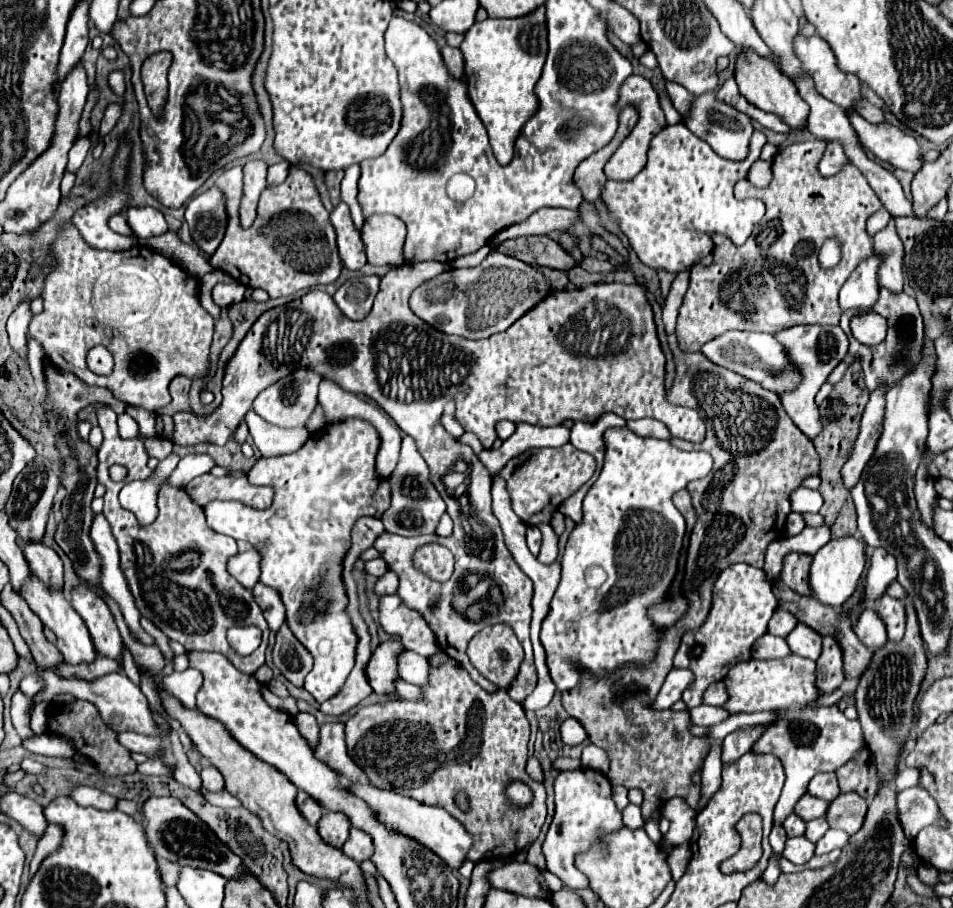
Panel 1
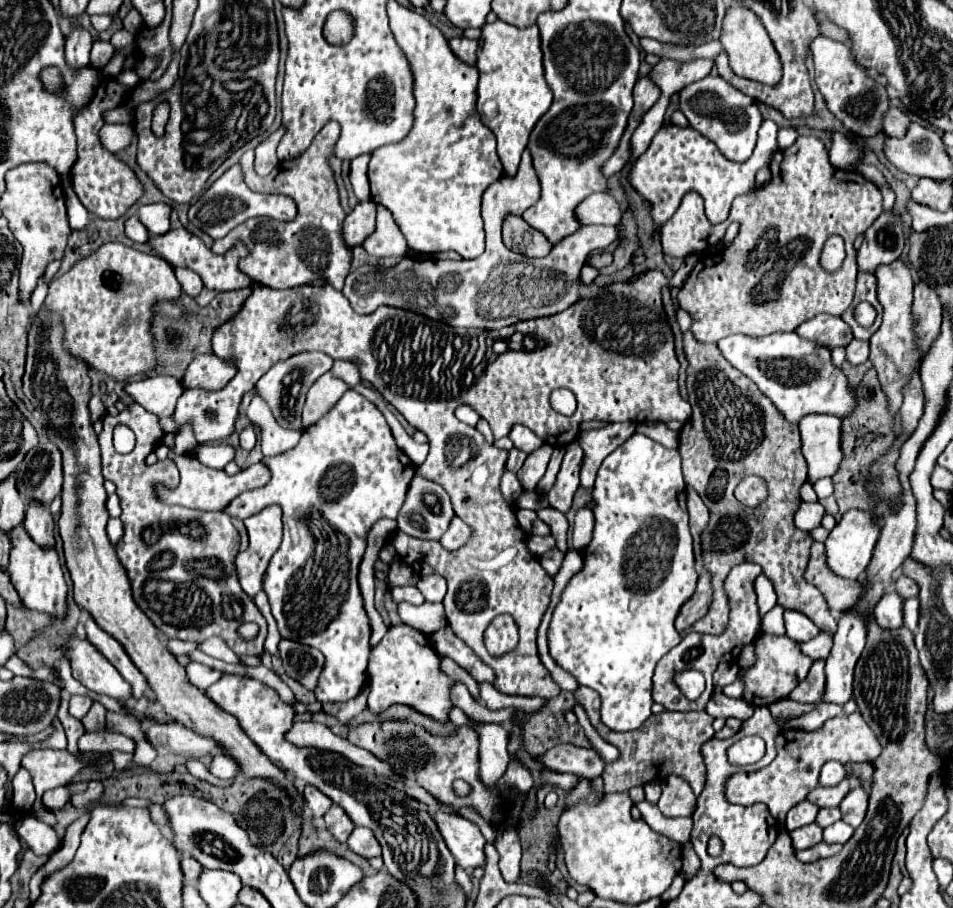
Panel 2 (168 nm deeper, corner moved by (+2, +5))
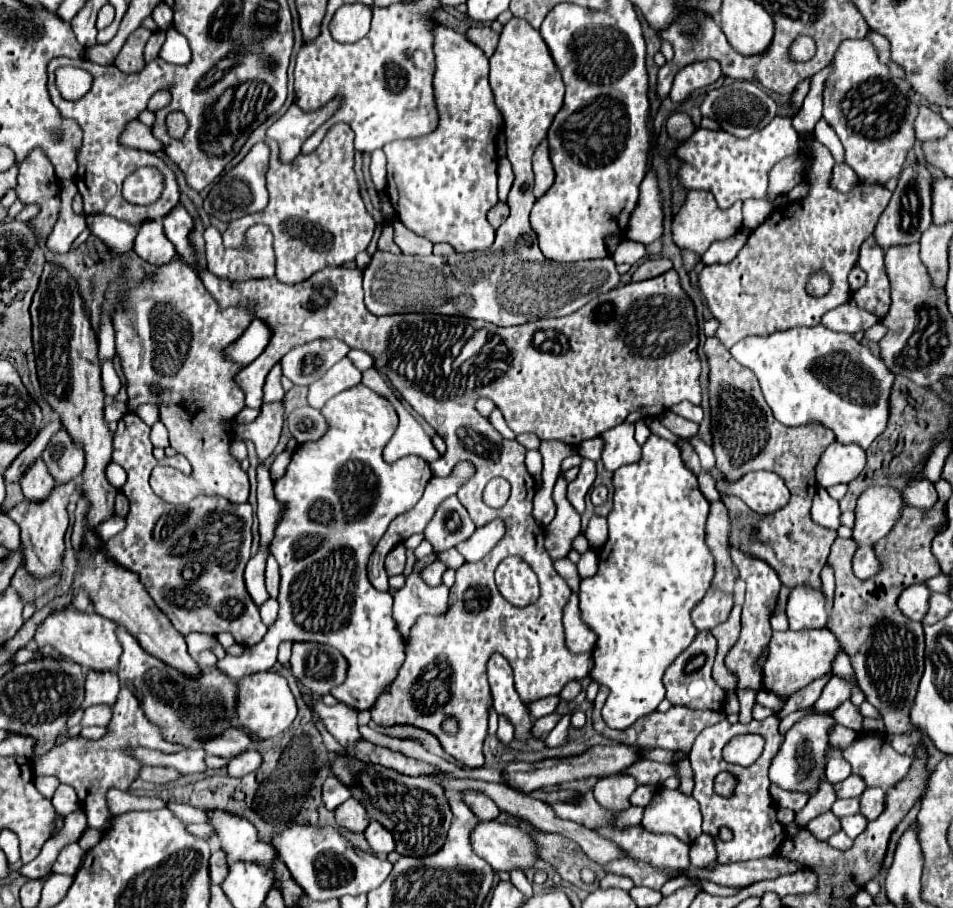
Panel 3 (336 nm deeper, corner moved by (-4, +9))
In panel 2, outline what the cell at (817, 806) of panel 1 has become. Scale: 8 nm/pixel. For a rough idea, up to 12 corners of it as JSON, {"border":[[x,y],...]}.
{"border":[[845,778],[837,786],[817,786],[809,800],[819,808],[839,806],[851,790]]}

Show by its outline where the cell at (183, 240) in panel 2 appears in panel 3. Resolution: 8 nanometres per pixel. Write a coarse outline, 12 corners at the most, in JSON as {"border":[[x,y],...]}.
{"border":[[255,224],[245,248],[225,248],[215,226],[203,232],[207,270],[243,282],[275,276],[273,234]]}

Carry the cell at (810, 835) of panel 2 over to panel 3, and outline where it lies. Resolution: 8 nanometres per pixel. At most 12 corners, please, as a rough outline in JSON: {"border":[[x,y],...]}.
{"border":[[833,812],[817,816],[807,828],[817,840],[841,830]]}

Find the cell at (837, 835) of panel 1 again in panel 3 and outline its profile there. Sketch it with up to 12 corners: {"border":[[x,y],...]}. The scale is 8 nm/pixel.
{"border":[[863,814],[843,816],[841,830],[857,838],[867,826]]}

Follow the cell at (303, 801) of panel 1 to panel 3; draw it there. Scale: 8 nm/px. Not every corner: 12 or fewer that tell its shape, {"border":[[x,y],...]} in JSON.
{"border":[[329,776],[323,784],[323,804],[335,810],[351,798],[347,786]]}

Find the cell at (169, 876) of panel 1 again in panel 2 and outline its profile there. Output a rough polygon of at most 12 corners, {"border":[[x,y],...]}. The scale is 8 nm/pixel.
{"border":[[189,854],[183,856],[183,868],[187,882],[197,882],[203,872],[197,860]]}

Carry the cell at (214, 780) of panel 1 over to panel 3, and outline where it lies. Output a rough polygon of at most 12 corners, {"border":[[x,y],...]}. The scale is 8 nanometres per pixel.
{"border":[[255,748],[245,750],[227,764],[229,776],[245,776],[257,770],[261,756]]}

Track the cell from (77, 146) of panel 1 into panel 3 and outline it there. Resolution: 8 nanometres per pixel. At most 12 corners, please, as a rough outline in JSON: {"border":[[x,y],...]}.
{"border":[[139,120],[125,124],[119,142],[127,148],[159,152],[151,128]]}

